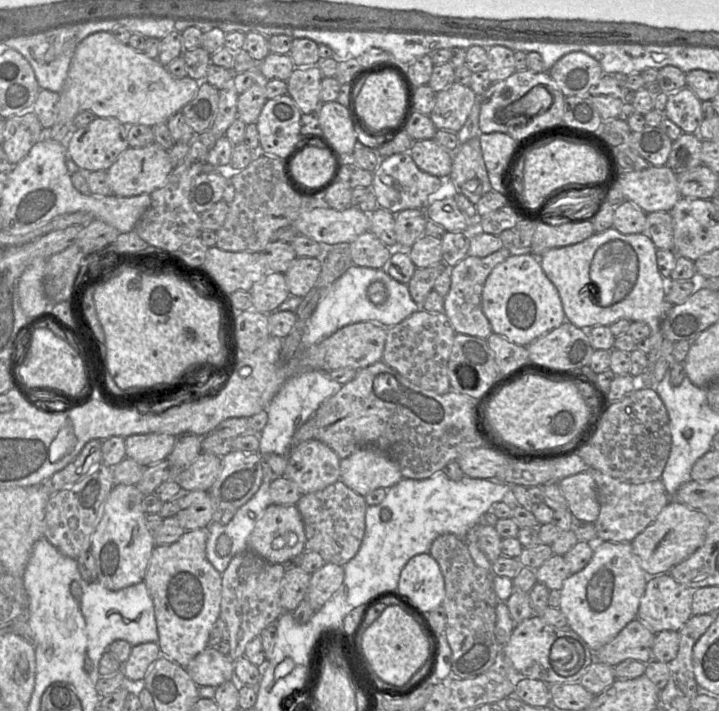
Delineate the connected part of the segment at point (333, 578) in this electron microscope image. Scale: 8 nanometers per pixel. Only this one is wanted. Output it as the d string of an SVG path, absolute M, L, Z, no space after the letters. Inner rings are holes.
M325 563L310 577L306 600L314 611L320 609L341 586L344 568L337 564Z

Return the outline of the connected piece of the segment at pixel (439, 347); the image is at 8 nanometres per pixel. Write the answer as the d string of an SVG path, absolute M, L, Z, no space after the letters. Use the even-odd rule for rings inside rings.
M419 309L399 324L387 328L382 360L413 384L437 394L446 394L451 391L448 361L455 335L445 313Z

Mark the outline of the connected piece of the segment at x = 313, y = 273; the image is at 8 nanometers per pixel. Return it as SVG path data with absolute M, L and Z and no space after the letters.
M296 257L284 273L290 296L304 298L315 285L321 271L318 258Z

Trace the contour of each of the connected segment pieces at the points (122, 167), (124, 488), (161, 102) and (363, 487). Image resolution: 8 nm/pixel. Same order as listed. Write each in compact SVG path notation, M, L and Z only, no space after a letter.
M153 142L142 148L128 147L114 164L106 171L111 193L120 197L132 197L141 194L151 194L161 188L174 166L168 150Z
M115 484L92 535L90 550L96 561L98 581L109 590L117 591L145 579L148 562L156 544L153 534L146 526L146 513L142 508L144 496L136 485Z
M97 32L78 45L63 89L59 93L56 122L45 132L54 141L66 140L66 135L74 127L74 118L86 110L97 117L116 118L127 127L166 124L194 99L200 82L189 76L175 78L158 59L149 58L144 52L122 44L111 32Z
M363 448L340 460L340 480L363 497L378 488L390 488L402 478L398 464L377 448Z

